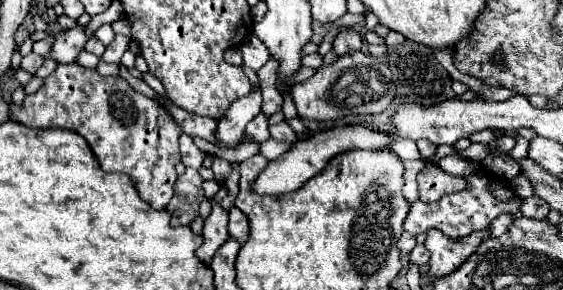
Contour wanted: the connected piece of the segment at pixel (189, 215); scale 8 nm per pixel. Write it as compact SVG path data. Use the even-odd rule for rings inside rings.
M187 169L175 183L175 195L173 199L169 201L169 205L165 207L165 211L171 215L171 225L191 225L197 215L199 215L199 205L201 201L205 199L205 193L203 193L203 187L201 187L203 179L201 175L195 171L195 169Z

